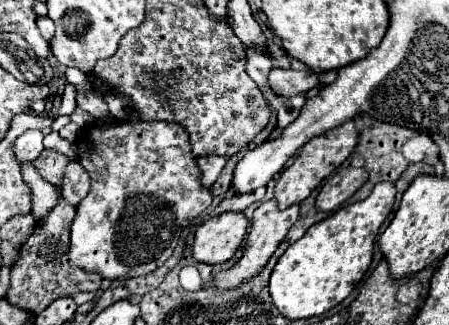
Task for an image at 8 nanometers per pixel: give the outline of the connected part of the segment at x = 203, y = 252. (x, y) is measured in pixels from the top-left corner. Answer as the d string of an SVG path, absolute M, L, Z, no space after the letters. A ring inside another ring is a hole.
M221 213L205 221L193 243L193 259L209 265L229 261L241 247L247 233L247 217L243 213Z

